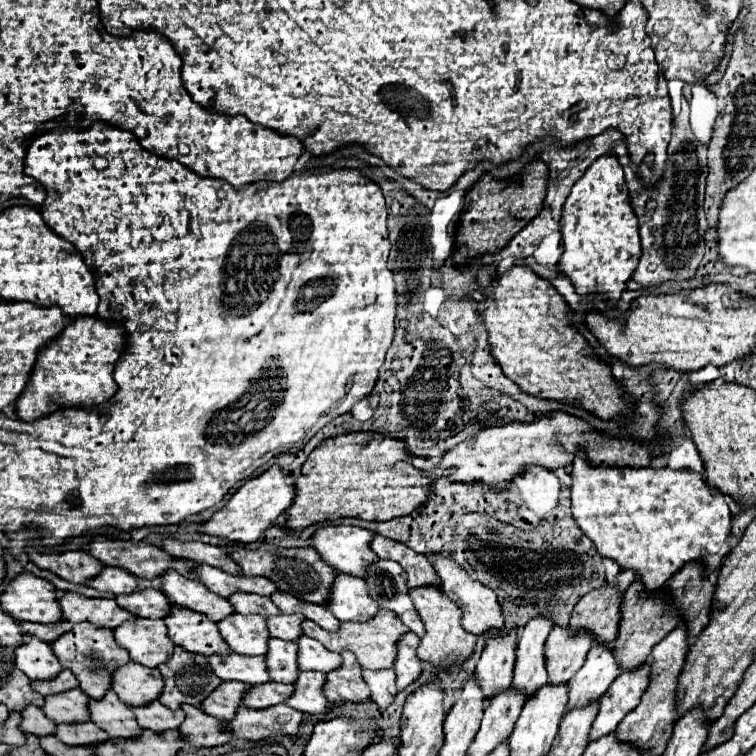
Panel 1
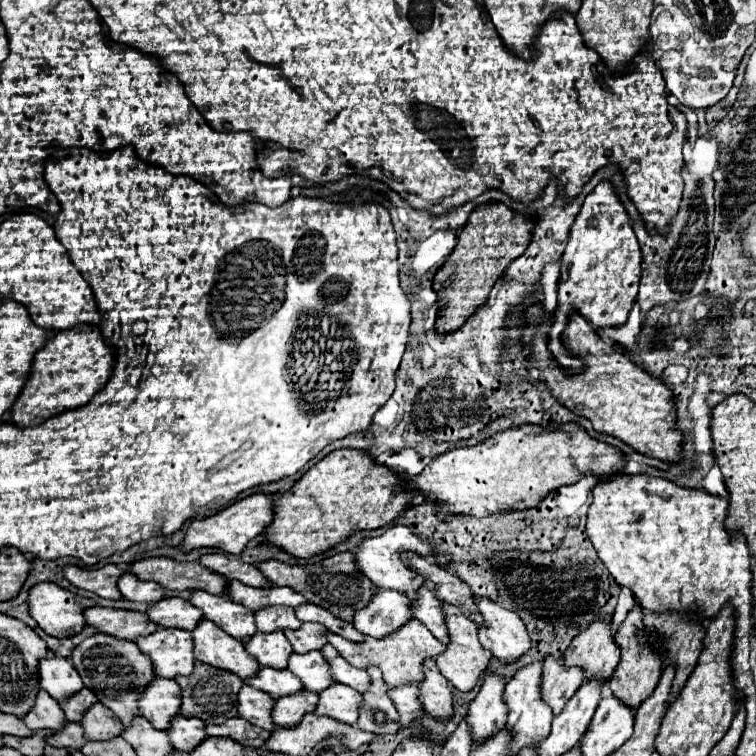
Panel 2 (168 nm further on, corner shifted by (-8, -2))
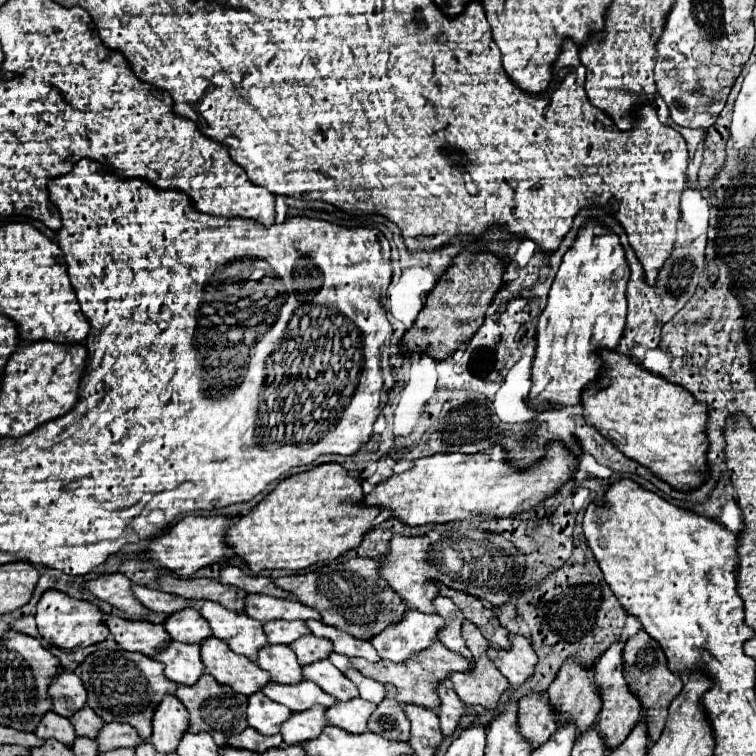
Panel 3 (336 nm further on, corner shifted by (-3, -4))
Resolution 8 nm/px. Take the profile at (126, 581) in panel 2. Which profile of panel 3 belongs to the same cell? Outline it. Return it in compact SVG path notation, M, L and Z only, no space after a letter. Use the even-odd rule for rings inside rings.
M131 584L131 592L133 596L149 610L153 612L163 612L163 614L173 614L181 608L187 606L185 598L179 598L175 594L167 594L155 588L147 588L147 586L139 586L139 584Z

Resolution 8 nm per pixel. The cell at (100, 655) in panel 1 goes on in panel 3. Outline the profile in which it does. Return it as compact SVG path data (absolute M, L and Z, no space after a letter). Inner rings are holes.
M95 650L75 670L87 690L87 706L105 722L127 722L143 740L151 736L151 714L165 694L175 692L175 682L163 678L163 664L139 652Z

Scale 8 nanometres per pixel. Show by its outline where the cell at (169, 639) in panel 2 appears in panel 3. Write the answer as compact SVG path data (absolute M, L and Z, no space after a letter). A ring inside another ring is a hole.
M171 640L167 648L151 656L157 662L165 664L165 678L177 684L195 684L203 672L203 662L199 662L199 644L183 644Z

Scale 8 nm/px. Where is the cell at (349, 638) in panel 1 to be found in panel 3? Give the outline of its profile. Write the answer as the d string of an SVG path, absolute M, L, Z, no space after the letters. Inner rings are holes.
M439 640L431 642L429 648L421 650L419 654L413 654L405 662L391 662L391 660L367 662L363 658L349 658L349 662L355 666L355 670L365 674L367 678L373 678L373 680L383 682L383 684L385 682L393 684L397 688L395 700L399 704L419 704L419 706L427 706L427 708L437 708L439 706L439 698L435 694L435 682L441 682L451 672L469 670L469 666L471 666L461 654L455 654L455 652L447 650Z

